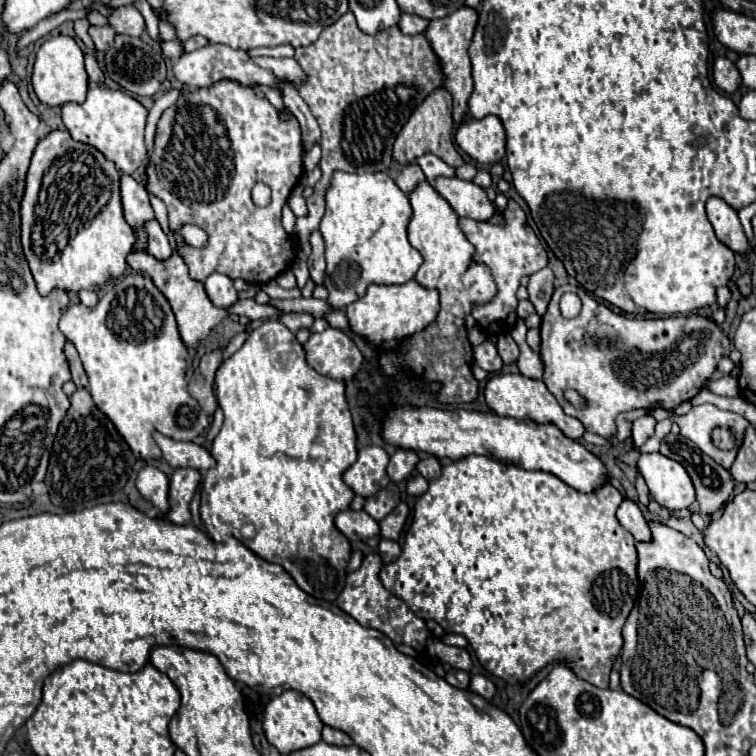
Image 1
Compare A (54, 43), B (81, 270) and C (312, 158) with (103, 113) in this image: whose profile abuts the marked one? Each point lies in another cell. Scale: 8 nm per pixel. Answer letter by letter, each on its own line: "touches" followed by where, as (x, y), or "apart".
A: touches (77, 102)
B: touches (95, 148)
C: apart

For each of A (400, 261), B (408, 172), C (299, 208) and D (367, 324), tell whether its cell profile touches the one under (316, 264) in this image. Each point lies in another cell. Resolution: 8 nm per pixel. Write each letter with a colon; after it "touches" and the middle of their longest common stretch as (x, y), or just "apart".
A: touches (324, 255)
B: apart
C: apart
D: apart

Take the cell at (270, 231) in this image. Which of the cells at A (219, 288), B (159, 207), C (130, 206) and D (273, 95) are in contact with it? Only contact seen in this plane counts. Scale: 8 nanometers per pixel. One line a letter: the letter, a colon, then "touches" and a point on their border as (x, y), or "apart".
A: touches (218, 272)
B: touches (166, 209)
C: touches (145, 186)
D: touches (270, 103)

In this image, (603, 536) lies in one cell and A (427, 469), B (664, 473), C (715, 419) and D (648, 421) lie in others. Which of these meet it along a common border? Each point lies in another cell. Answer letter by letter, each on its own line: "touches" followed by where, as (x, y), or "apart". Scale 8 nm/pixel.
A: touches (437, 477)
B: apart
C: apart
D: apart

